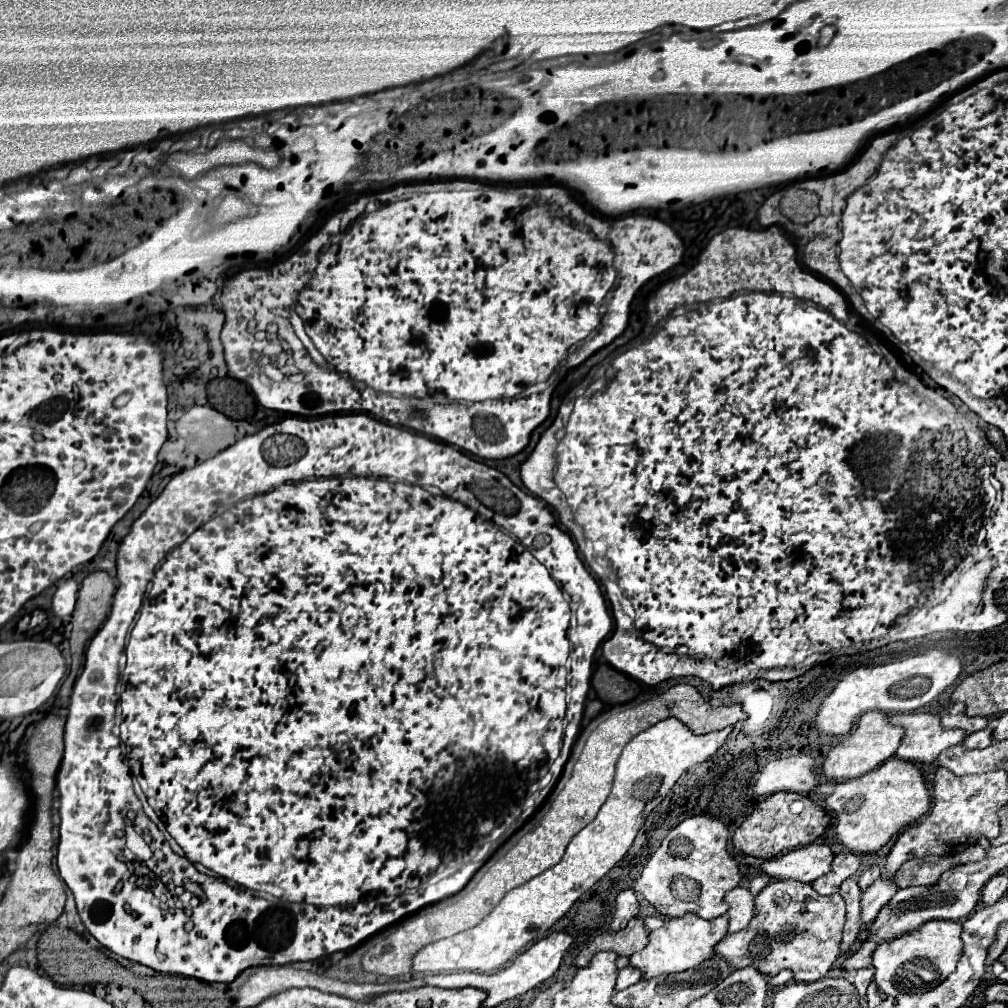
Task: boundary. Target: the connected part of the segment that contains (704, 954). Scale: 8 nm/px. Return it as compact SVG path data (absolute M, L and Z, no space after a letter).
M688 913L684 917L666 919L660 929L650 931L648 945L642 951L630 955L630 967L644 971L642 979L652 979L664 973L678 973L690 967L698 967L702 961L714 955L714 945L726 935L726 929L728 929L726 915L716 919L702 919L694 913Z

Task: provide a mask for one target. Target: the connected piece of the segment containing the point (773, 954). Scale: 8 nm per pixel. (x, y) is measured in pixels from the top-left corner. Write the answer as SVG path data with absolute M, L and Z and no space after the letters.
M772 881L754 899L754 919L752 919L752 923L748 923L746 929L742 929L742 931L738 931L730 937L724 937L716 945L716 955L720 955L720 959L726 959L728 965L734 967L734 969L742 969L742 967L752 965L752 967L758 967L758 971L762 975L768 975L768 977L774 977L782 969L790 969L794 973L794 981L802 981L802 983L818 981L830 971L832 963L840 955L844 915L846 915L844 899L838 893L822 897L808 883Z

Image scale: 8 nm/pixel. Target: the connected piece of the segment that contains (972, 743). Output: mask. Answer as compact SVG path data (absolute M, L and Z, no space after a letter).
M992 723L986 727L986 729L982 729L982 731L978 731L978 733L972 733L972 735L968 735L968 739L964 739L964 747L968 747L968 749L976 749L976 747L986 747L986 745L990 745L992 743L992 737L990 737L990 733L992 733Z

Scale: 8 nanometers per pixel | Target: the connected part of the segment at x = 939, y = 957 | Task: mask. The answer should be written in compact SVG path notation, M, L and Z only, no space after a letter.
M932 919L918 929L896 937L892 943L880 945L874 951L876 983L884 995L900 993L924 993L940 985L954 969L962 957L962 925L958 921Z

